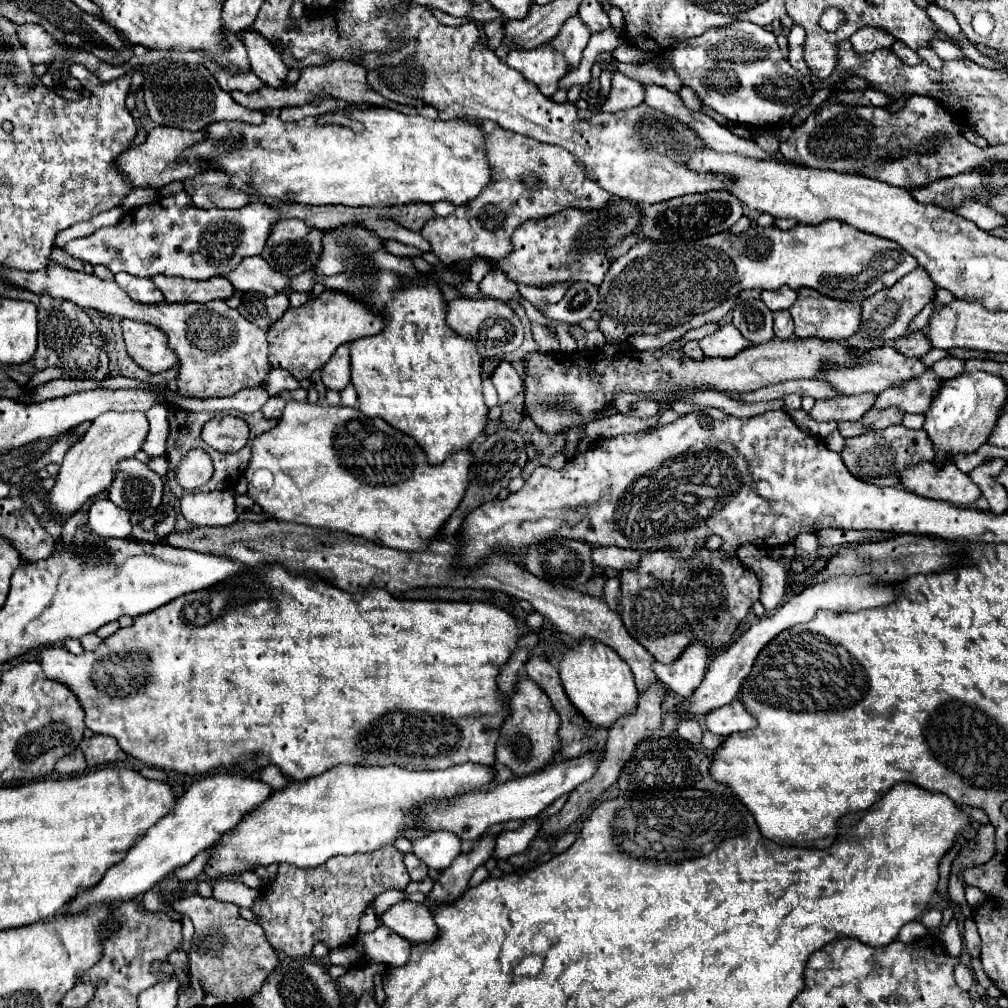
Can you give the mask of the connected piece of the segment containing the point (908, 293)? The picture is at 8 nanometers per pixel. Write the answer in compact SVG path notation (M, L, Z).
M918 266L916 270L912 270L904 278L900 278L894 286L890 286L886 290L880 290L878 294L870 296L862 302L860 330L856 334L852 334L846 340L846 344L850 348L854 348L856 352L858 350L866 352L866 350L872 350L872 348L880 348L880 342L890 342L890 340L896 340L896 338L904 336L906 330L908 330L908 324L932 300L934 292L936 292L936 284L930 280L930 276L924 272L924 268Z

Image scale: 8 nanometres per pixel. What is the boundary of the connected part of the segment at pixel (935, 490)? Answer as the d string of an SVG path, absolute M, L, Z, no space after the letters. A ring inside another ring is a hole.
M920 462L920 466L902 472L902 484L918 496L944 500L956 506L970 506L982 496L970 476L960 472L954 464L936 468L932 462Z

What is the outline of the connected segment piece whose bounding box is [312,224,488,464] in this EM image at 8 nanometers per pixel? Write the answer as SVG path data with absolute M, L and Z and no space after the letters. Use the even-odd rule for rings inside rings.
M362 224L326 230L322 236L322 254L312 272L314 280L326 290L344 292L360 300L386 322L380 334L350 342L350 370L352 384L358 392L358 408L366 416L380 416L400 432L412 436L424 448L430 464L440 464L454 452L468 448L488 424L488 408L482 398L480 356L472 340L460 336L446 324L446 300L440 288L432 280L416 282L422 274L414 268L412 260L384 250L384 240Z

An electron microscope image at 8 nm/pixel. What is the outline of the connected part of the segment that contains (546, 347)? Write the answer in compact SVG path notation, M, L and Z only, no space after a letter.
M532 326L532 334L538 342L540 352L558 352L560 350L558 340L550 334L550 330L546 326Z

